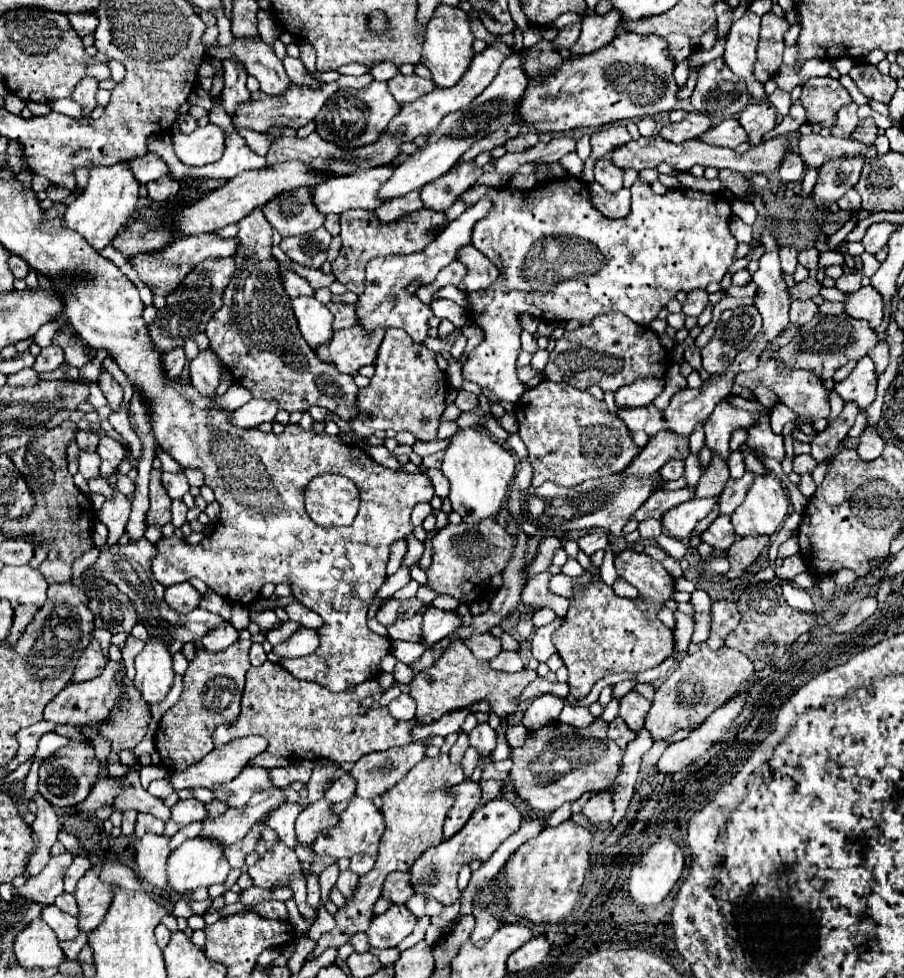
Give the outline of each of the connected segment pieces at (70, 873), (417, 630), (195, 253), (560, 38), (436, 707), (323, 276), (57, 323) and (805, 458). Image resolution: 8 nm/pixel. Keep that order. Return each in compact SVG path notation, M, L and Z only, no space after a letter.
M86 855L74 857L74 861L72 861L72 865L68 867L66 877L64 877L64 891L66 891L66 893L74 893L78 879L80 879L86 871L90 871L92 867L94 867L94 863L92 863L90 857L86 857Z
M416 613L410 619L396 621L392 627L388 627L388 633L390 633L390 639L424 643L422 641L422 613Z
M200 233L198 237L182 237L178 241L172 241L164 251L150 253L150 255L138 255L130 259L134 269L138 271L140 279L150 287L154 295L168 295L172 293L178 283L204 259L216 259L216 257L234 257L238 239L222 239L216 233Z
M580 23L564 27L562 31L558 31L556 39L552 41L554 51L560 51L560 49L568 49L568 47L572 47L572 45L578 41L578 37L580 37Z
M454 641L432 669L416 675L416 679L410 683L410 695L418 703L416 721L422 725L430 725L438 721L444 713L470 707L472 703L482 700L490 703L492 712L498 717L508 717L518 709L516 699L522 695L524 687L534 679L536 673L528 669L522 669L518 673L494 671L490 663L476 659L462 641Z
M292 263L290 265L290 269L296 273L296 275L300 275L300 277L304 277L308 283L310 283L310 287L312 289L320 289L320 287L330 287L334 281L336 281L336 277L334 277L334 273L324 273L322 269L312 269L312 267L304 267L304 265L298 265L298 263Z
M66 318L54 320L43 325L34 335L33 341L41 348L45 348L52 344L52 337L61 325L70 324Z
M798 455L798 457L794 457L794 473L798 473L798 475L812 473L814 467L816 467L816 461L810 455Z

